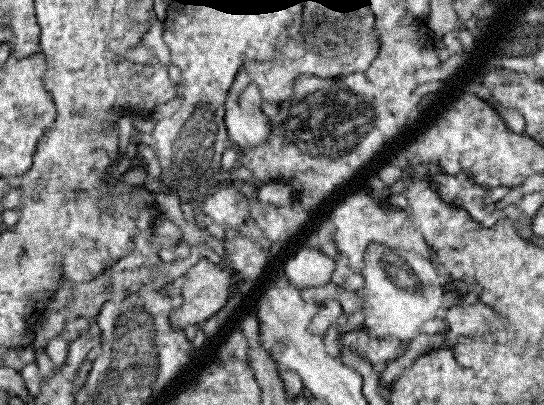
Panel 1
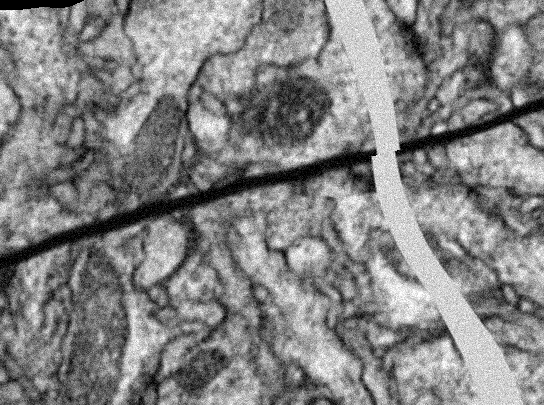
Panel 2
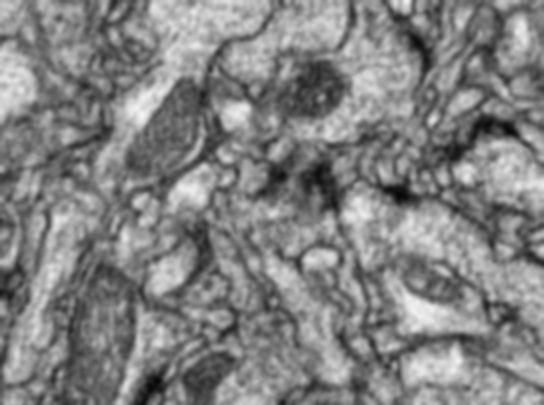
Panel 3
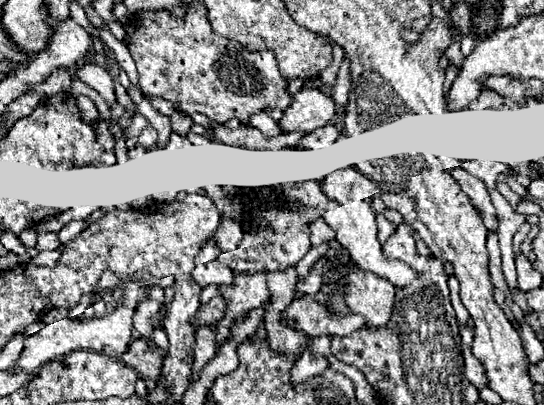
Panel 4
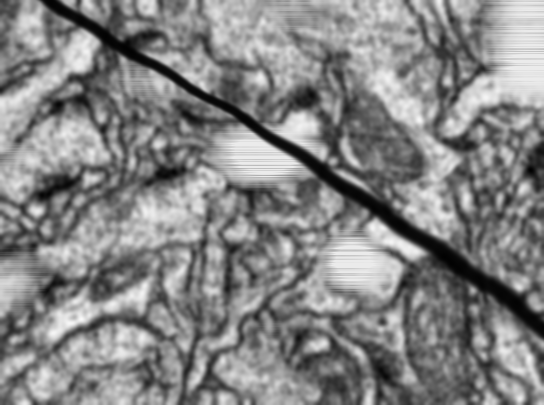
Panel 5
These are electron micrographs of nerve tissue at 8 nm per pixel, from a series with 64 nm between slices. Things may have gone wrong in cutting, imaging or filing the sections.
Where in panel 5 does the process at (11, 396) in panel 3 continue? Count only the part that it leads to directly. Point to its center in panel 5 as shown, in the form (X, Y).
(515, 393)

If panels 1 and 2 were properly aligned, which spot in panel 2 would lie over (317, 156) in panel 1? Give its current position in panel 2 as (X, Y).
(272, 146)

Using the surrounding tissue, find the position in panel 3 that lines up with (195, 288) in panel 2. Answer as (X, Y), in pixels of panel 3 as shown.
(207, 296)

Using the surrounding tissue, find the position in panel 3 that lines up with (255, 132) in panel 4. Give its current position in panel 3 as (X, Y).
(298, 151)

